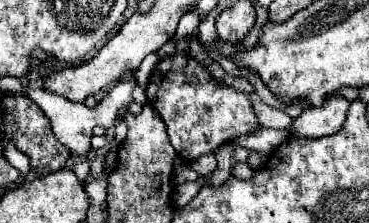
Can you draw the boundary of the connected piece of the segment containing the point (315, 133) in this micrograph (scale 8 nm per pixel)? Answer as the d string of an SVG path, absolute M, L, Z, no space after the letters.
M333 96L321 108L307 108L301 112L301 116L295 118L291 132L301 138L331 136L337 130L341 130L347 110L349 110L349 104L351 102L347 98Z

